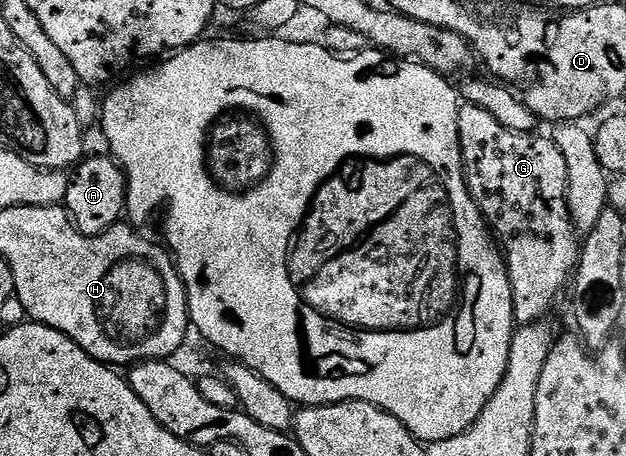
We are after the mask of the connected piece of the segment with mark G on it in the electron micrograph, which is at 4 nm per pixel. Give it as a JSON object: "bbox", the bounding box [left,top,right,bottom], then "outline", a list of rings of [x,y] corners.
{"bbox":[459,104,581,324],"outline":[[[468,104],[461,106],[459,112],[459,144],[461,145],[461,159],[465,169],[465,187],[471,192],[475,204],[481,209],[481,215],[485,217],[489,224],[489,229],[495,235],[505,255],[505,267],[511,280],[511,296],[513,297],[513,316],[518,323],[532,324],[538,320],[544,319],[545,313],[553,306],[553,301],[557,298],[561,286],[568,287],[571,279],[574,277],[574,271],[577,269],[577,262],[580,260],[581,245],[579,241],[579,231],[573,224],[573,217],[569,215],[569,205],[567,204],[567,166],[563,160],[563,152],[559,152],[557,145],[553,143],[552,137],[541,135],[541,132],[515,132],[511,128],[503,128],[491,112],[487,112],[478,106]]]}

